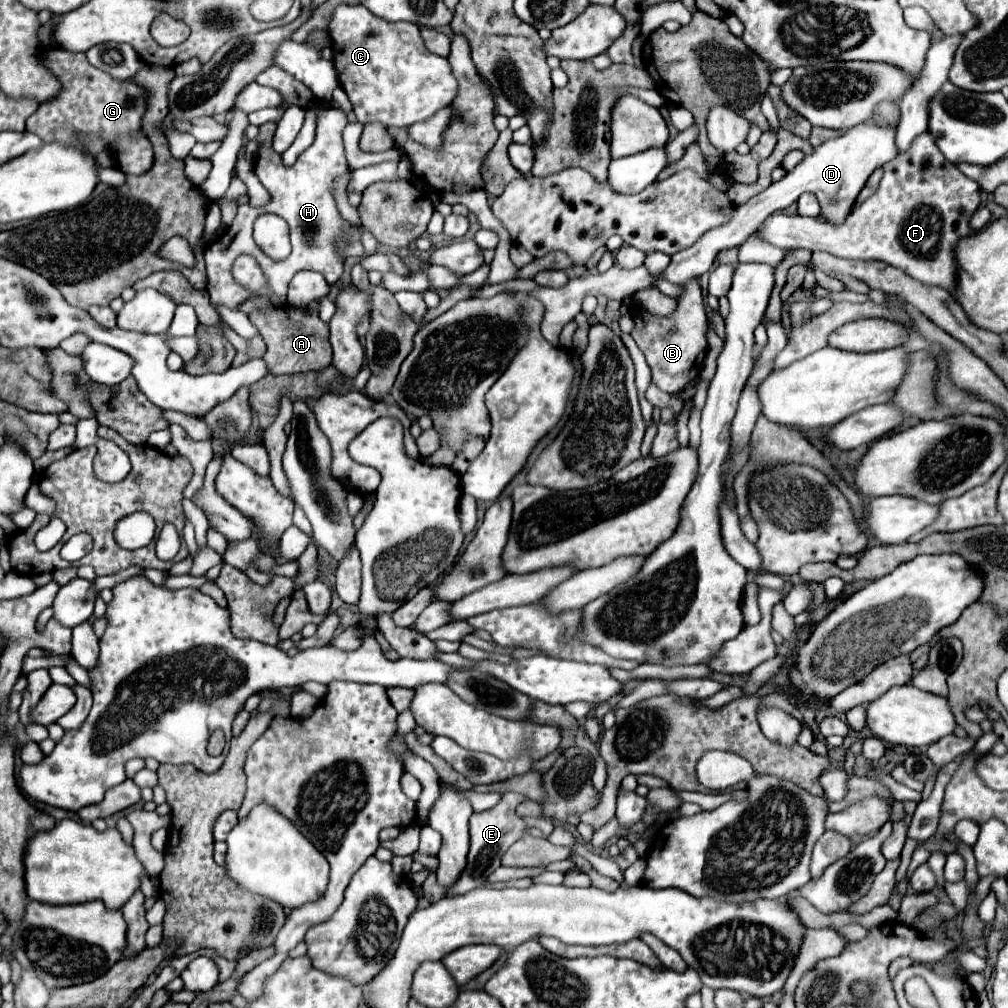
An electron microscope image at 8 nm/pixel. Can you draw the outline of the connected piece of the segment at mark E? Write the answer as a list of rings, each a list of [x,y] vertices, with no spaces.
[[[503,793],[501,801],[481,813],[473,813],[469,819],[469,831],[471,831],[471,849],[467,855],[467,867],[461,873],[459,881],[455,883],[455,887],[451,887],[447,893],[449,895],[459,895],[459,893],[467,893],[471,889],[477,889],[481,885],[487,883],[487,877],[501,865],[501,857],[503,853],[515,843],[519,841],[523,835],[527,835],[529,827],[525,825],[525,821],[521,817],[517,817],[515,807],[525,801],[527,797],[521,793]]]

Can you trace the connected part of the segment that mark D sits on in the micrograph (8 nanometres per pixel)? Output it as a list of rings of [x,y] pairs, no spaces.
[[[861,123],[861,125],[845,131],[841,137],[825,141],[823,145],[815,147],[813,153],[807,155],[797,165],[797,169],[789,171],[781,181],[771,183],[765,191],[761,191],[749,203],[735,207],[729,221],[725,221],[723,225],[719,225],[715,229],[709,229],[705,235],[701,235],[695,241],[695,245],[675,253],[665,271],[665,279],[681,285],[687,279],[699,277],[701,273],[709,271],[713,265],[713,259],[717,257],[717,253],[721,249],[741,245],[749,235],[753,235],[759,229],[759,225],[761,225],[761,221],[765,221],[765,217],[789,207],[805,192],[817,195],[819,205],[821,205],[821,215],[829,223],[841,225],[847,219],[847,215],[851,213],[851,209],[857,201],[857,195],[863,189],[869,175],[877,167],[883,167],[887,161],[891,161],[895,155],[897,155],[895,129],[881,129],[879,125],[873,125],[873,123]]]

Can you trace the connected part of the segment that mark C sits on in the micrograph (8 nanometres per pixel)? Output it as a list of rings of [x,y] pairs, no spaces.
[[[339,5],[331,15],[327,31],[333,41],[339,85],[349,95],[357,121],[409,127],[431,119],[457,97],[457,79],[449,61],[425,49],[415,23],[389,23],[375,17],[363,5]]]

